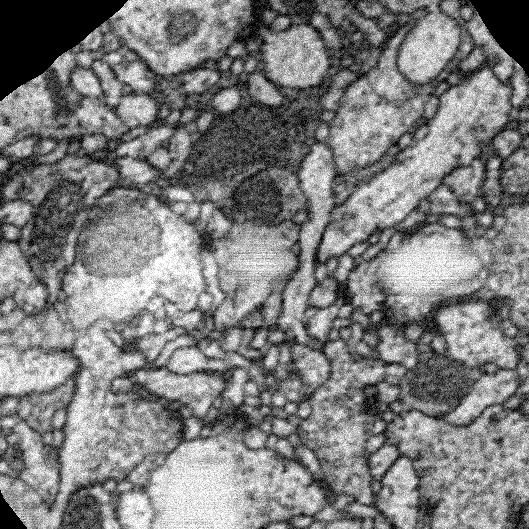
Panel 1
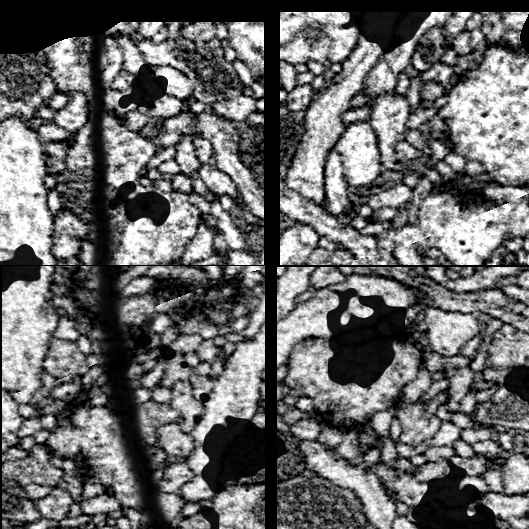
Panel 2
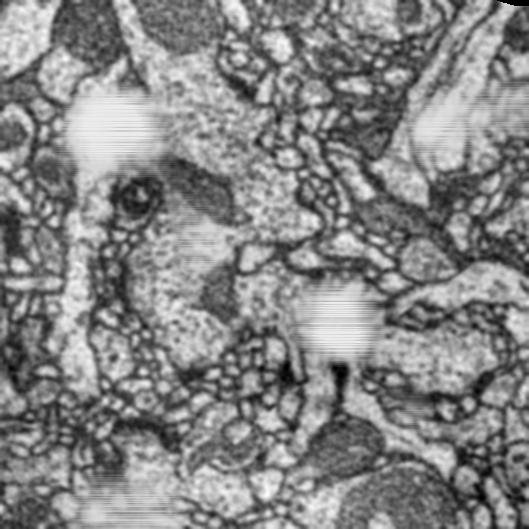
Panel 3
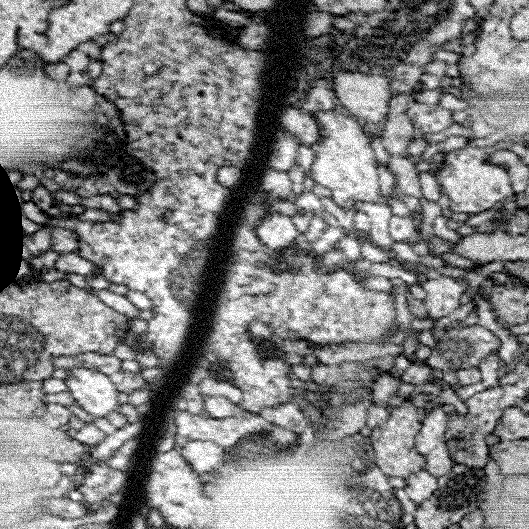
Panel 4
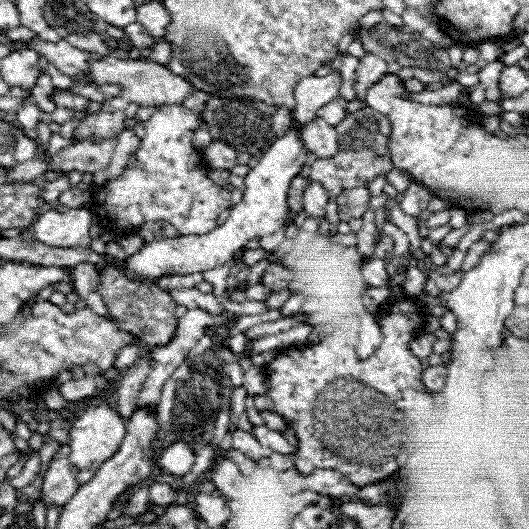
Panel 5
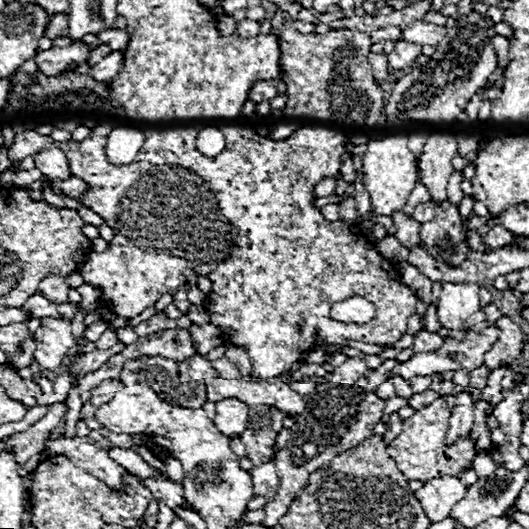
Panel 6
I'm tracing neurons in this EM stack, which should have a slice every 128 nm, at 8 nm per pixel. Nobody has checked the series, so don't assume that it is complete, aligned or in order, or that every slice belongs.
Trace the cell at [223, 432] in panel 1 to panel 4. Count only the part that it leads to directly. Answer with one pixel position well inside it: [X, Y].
[164, 481]

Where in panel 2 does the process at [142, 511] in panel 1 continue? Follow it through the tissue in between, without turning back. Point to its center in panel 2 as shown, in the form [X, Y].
[12, 326]

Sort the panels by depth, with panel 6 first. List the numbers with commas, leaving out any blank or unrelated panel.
6, 4, 3, 2, 5, 1

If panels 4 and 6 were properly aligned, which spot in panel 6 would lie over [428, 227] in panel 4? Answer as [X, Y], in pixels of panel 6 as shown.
[456, 219]

